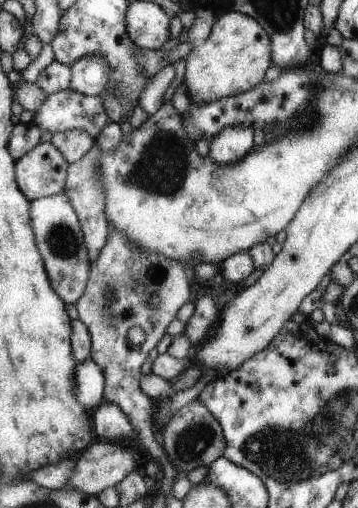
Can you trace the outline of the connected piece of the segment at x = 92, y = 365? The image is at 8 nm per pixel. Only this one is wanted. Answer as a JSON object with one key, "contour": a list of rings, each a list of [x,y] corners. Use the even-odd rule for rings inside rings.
{"contour":[[[91,357],[75,366],[74,392],[82,406],[90,410],[104,401],[104,372]]]}

